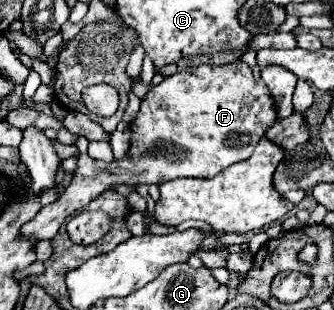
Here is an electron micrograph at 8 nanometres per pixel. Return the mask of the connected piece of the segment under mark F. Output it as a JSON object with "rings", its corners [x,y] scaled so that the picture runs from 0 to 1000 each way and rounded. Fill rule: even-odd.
{"rings":[[[698,200],[674,213],[584,213],[548,232],[530,232],[518,245],[500,245],[482,271],[458,277],[440,310],[422,329],[422,355],[410,381],[392,394],[392,471],[368,516],[344,516],[332,529],[278,516],[260,497],[260,452],[231,445],[231,477],[243,484],[237,535],[219,561],[213,594],[195,606],[195,619],[147,665],[129,665],[123,684],[81,716],[63,735],[63,755],[75,768],[111,768],[111,774],[153,774],[165,768],[171,742],[195,716],[195,703],[231,677],[249,677],[278,639],[302,632],[320,613],[344,613],[362,594],[410,600],[410,594],[488,594],[524,574],[638,574],[662,548],[674,548],[692,529],[740,516],[769,458],[793,439],[793,426],[823,400],[829,355],[817,310],[793,265],[775,252],[757,252],[751,219],[734,200]]]}

